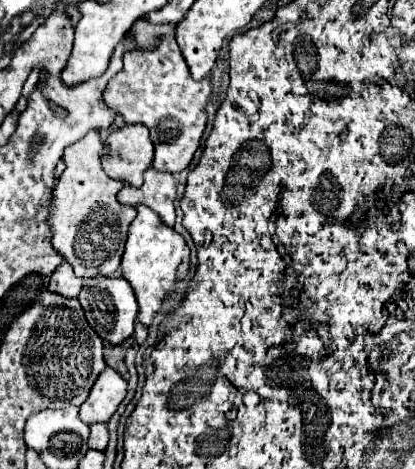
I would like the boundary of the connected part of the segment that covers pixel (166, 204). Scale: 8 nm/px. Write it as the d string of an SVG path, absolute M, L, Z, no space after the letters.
M149 168L145 170L145 184L141 188L133 188L125 184L119 190L117 200L119 204L133 206L133 208L139 204L145 204L151 210L155 210L167 226L173 226L175 224L175 188L177 188L177 182L171 174L155 172L153 168Z

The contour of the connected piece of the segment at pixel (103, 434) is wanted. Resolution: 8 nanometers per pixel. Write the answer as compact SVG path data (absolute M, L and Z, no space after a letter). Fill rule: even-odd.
M91 424L91 436L89 436L89 448L103 452L109 442L109 430L107 424Z

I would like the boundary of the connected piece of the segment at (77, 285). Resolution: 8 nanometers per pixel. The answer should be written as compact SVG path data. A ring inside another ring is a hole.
M63 262L63 264L55 270L55 274L51 276L51 282L49 282L47 288L49 288L51 292L59 294L59 296L77 298L79 292L81 292L81 288L83 288L83 278L77 278L77 276L73 274L73 268L71 268L67 262Z

